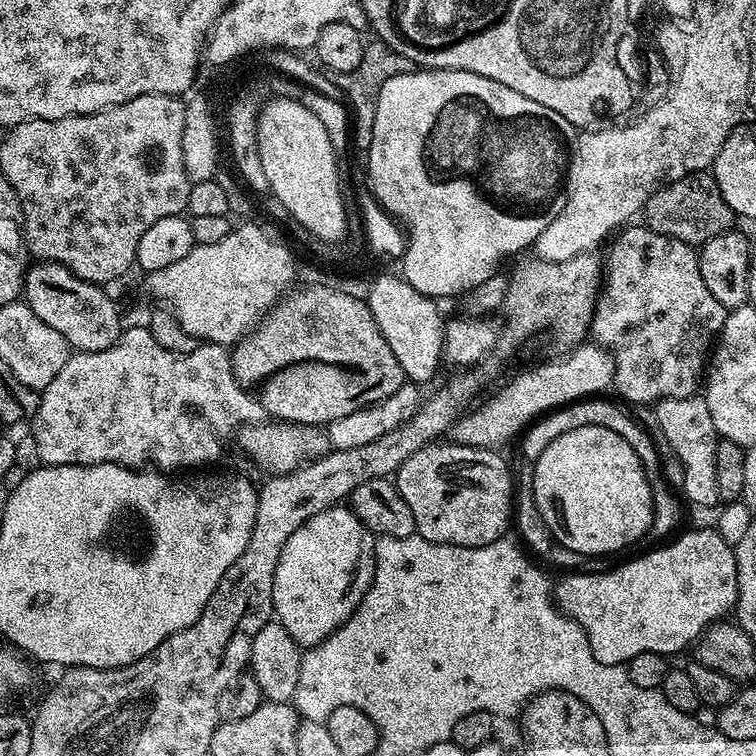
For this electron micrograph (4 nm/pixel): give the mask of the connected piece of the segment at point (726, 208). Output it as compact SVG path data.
M708 170L692 172L689 176L671 180L650 194L642 209L643 227L693 246L705 244L710 238L729 231L733 227L732 220L734 221L734 214L726 198L722 198L722 190L718 190L716 177Z

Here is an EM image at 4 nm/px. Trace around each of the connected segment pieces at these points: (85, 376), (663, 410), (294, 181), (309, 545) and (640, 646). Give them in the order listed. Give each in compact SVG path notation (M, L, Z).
M125 327L114 346L106 350L97 352L76 352L69 355L66 366L58 370L58 378L50 382L42 390L40 405L36 411L34 419L31 421L30 435L34 442L38 442L38 454L41 465L66 466L67 464L122 464L126 468L139 469L149 460L149 465L160 470L168 468L196 468L199 464L212 464L224 452L224 440L233 439L234 433L241 426L247 426L253 422L260 422L265 419L266 413L259 400L253 393L236 381L234 370L232 369L232 358L229 349L222 344L201 343L194 351L185 356L180 356L177 352L162 350L158 342L149 334L147 327L140 328Z
M697 394L686 398L666 398L657 400L654 409L658 425L661 426L666 441L674 448L674 453L682 462L682 496L689 505L717 507L721 503L717 483L716 444L718 437L714 418L710 418L710 406L703 395Z
M297 102L263 105L257 118L257 154L265 168L271 195L288 208L288 215L324 241L345 239L342 194L337 191L337 153L329 149L326 130Z
M351 507L327 508L322 514L314 514L294 534L290 534L282 554L278 558L278 570L274 574L272 611L275 619L301 646L321 644L337 628L341 628L352 616L368 587L372 584L376 569L376 540L362 521L352 512Z
M693 527L687 531L681 531L671 542L653 547L648 550L652 552L637 560L628 560L625 564L618 565L613 572L605 570L568 574L565 575L568 576L565 580L555 581L556 607L588 635L590 650L598 662L624 666L630 658L634 658L634 654L647 652L672 658L675 652L680 652L683 648L692 648L712 624L723 621L735 609L738 578L733 545L726 543L715 527Z

